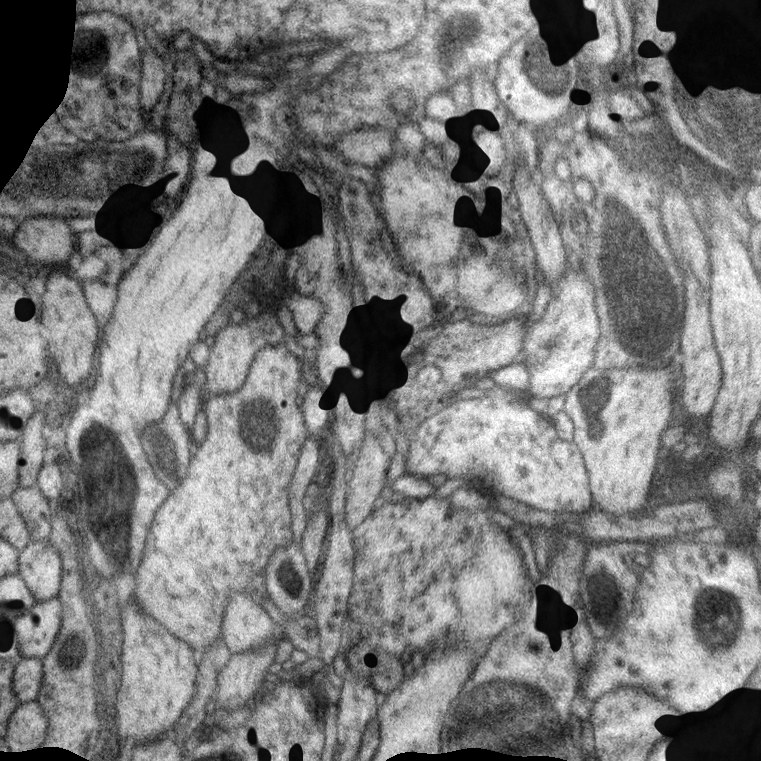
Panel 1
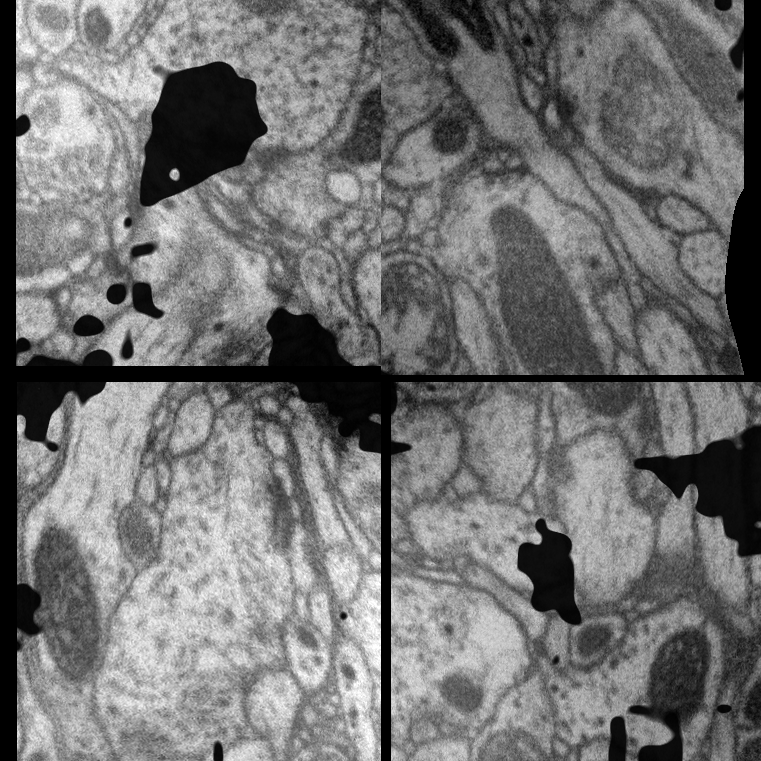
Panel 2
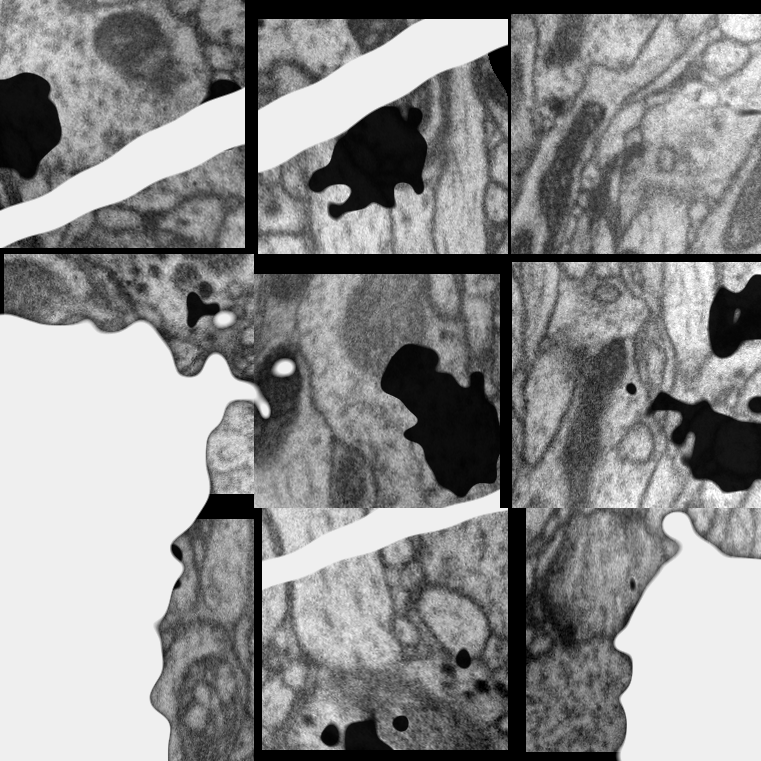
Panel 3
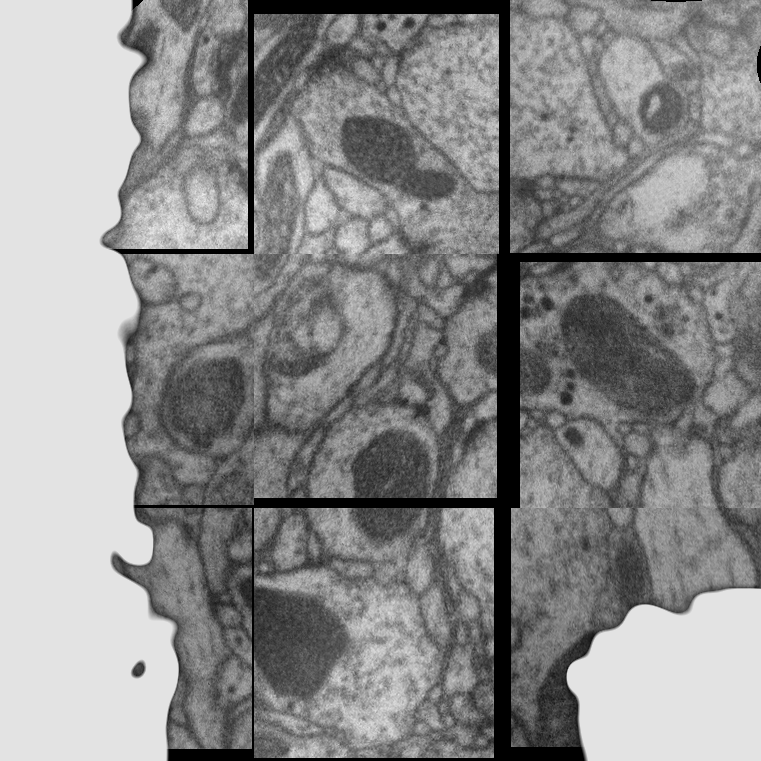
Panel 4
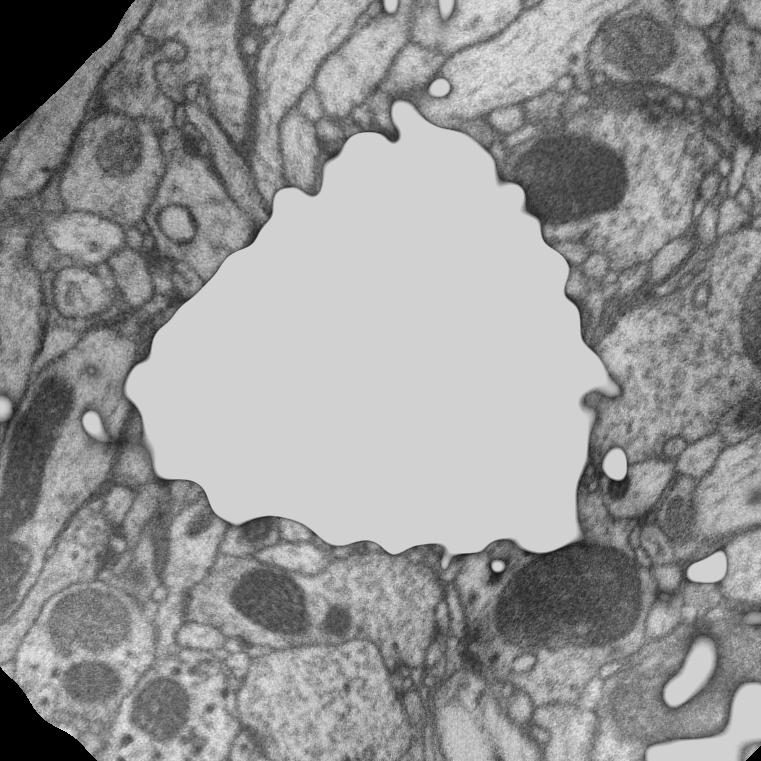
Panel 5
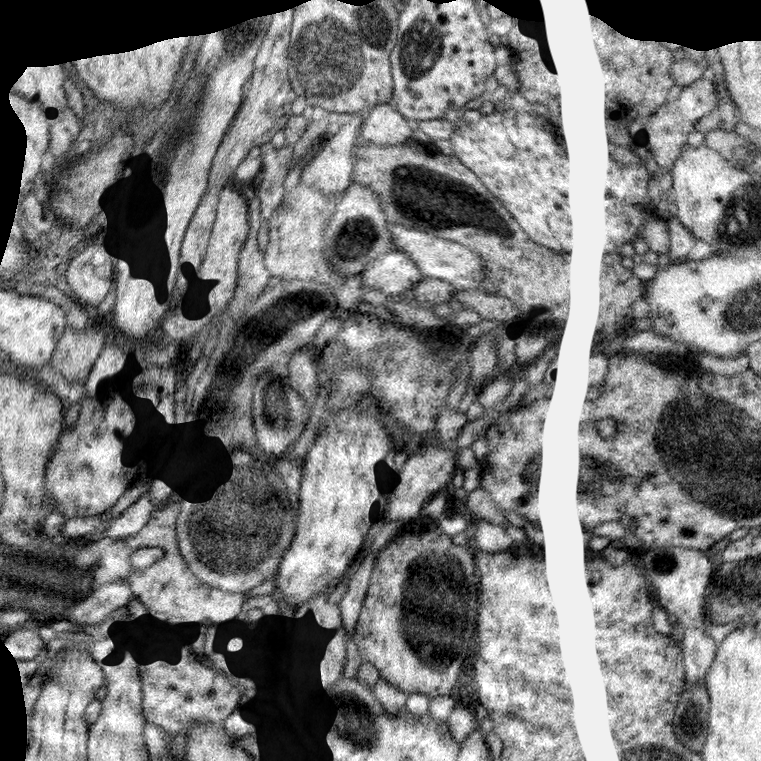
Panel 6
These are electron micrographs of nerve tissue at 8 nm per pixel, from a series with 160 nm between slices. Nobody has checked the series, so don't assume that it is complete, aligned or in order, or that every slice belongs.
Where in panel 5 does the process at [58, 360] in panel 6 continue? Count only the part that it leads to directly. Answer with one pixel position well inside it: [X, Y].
[135, 284]

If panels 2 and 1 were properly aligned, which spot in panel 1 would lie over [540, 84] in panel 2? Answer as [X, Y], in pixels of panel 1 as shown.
[622, 40]

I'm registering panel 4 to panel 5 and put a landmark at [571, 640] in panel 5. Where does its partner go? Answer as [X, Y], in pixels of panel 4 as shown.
[658, 342]

